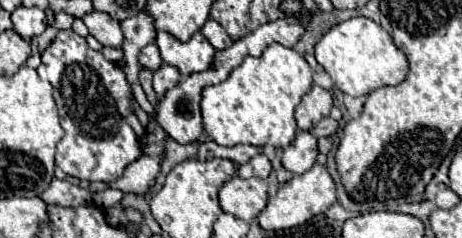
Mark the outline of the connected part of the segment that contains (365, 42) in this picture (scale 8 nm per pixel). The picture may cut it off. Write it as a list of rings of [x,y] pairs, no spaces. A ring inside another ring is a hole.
[[[350,18],[330,28],[316,44],[316,60],[330,74],[336,88],[350,96],[366,96],[380,86],[400,84],[408,74],[408,60],[394,46],[392,36],[368,18]]]

